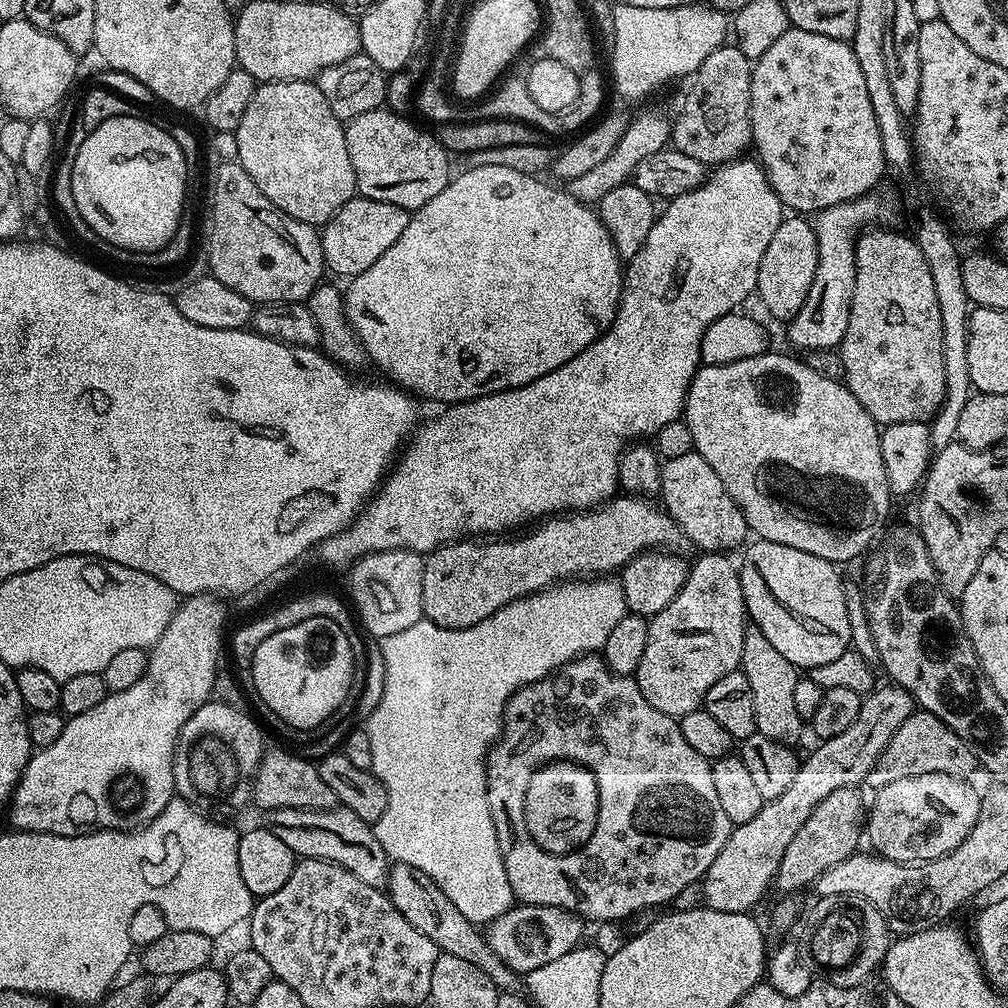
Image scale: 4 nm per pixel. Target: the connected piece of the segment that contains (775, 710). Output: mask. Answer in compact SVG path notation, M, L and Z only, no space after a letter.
M755 626L744 629L742 642L742 658L739 671L746 674L746 682L750 682L750 690L754 694L754 722L757 733L771 740L792 742L800 732L802 718L798 714L798 706L794 706L794 686L798 679L798 670Z

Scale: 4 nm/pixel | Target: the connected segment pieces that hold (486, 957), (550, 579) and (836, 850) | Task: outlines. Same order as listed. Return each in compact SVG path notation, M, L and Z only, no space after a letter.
M393 863L388 870L386 895L393 906L400 911L402 918L406 918L406 922L410 922L414 930L422 930L422 934L426 934L430 942L440 947L441 953L454 954L463 961L472 962L474 966L482 970L483 974L488 975L500 990L512 990L517 987L515 985L518 980L517 972L510 970L510 966L506 966L506 962L502 962L490 950L481 929L471 924L466 918L462 918L458 906L454 906L454 902L450 902L446 894L442 894L434 878L422 874L422 870L409 864Z
M620 494L607 504L595 509L571 514L560 514L548 518L539 526L533 527L530 536L521 540L496 538L488 544L473 542L464 538L459 542L441 544L439 548L427 553L422 574L423 615L443 628L469 628L494 614L502 606L516 600L519 596L529 596L531 592L541 592L557 582L569 578L580 578L585 574L612 574L623 569L640 553L672 546L678 537L676 523L663 507L651 504L651 499L640 494Z
M839 787L816 804L810 817L794 834L793 841L786 846L774 881L776 890L784 892L782 894L792 894L788 892L800 890L807 885L809 887L830 866L855 855L860 840L862 842L866 824L866 802L858 793L856 788Z

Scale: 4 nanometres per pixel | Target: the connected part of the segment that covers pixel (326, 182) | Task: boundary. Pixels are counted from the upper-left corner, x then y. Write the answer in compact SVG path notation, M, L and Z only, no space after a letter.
M273 80L264 82L257 87L254 98L250 98L250 106L246 106L246 114L242 116L242 122L236 127L236 141L238 142L236 160L244 167L246 174L250 174L250 178L254 178L254 186L258 186L258 190L262 190L262 194L266 194L266 198L270 198L270 202L274 202L274 206L278 206L278 210L290 214L290 218L294 218L303 224L323 226L327 224L328 219L339 208L346 206L346 202L350 202L357 195L356 175L354 174L354 166L350 162L350 154L346 150L344 130L345 125L334 114L334 110L330 110L330 102L324 97L319 86L312 80Z

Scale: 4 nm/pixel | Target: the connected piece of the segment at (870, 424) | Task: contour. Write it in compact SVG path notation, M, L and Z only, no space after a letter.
M775 350L763 352L761 356L754 358L742 358L742 362L704 364L692 379L682 419L692 435L693 449L699 456L706 458L706 462L710 462L711 468L714 469L714 474L722 478L726 494L734 498L734 502L746 518L749 529L753 533L757 532L755 535L759 539L778 542L782 546L794 546L794 550L806 550L806 554L814 554L823 560L831 560L837 566L843 566L847 560L852 560L855 556L863 557L881 535L880 527L887 522L888 511L892 508L892 500L894 501L894 493L886 476L886 462L882 462L882 428L864 409L862 402L854 398L847 383L824 377L818 370L811 369L803 359L795 360L794 357L783 356Z

